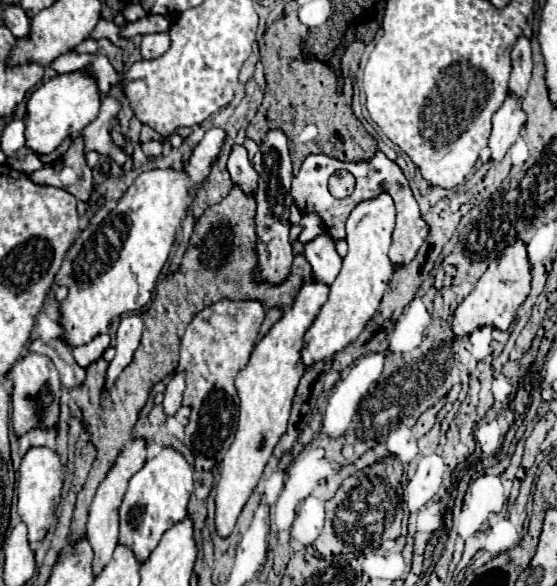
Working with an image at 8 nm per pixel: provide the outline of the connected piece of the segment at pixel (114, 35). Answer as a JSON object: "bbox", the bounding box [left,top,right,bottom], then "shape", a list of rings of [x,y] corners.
{"bbox":[90,19,128,47],"shape":[[[100,19],[100,21],[96,23],[96,27],[92,29],[92,33],[90,33],[90,39],[99,40],[102,39],[102,37],[108,37],[114,45],[118,45],[118,47],[126,47],[128,39],[126,39],[126,37],[122,37],[122,35],[120,35],[120,31],[122,31],[122,27],[120,27],[120,25],[116,25],[114,21]]]}

